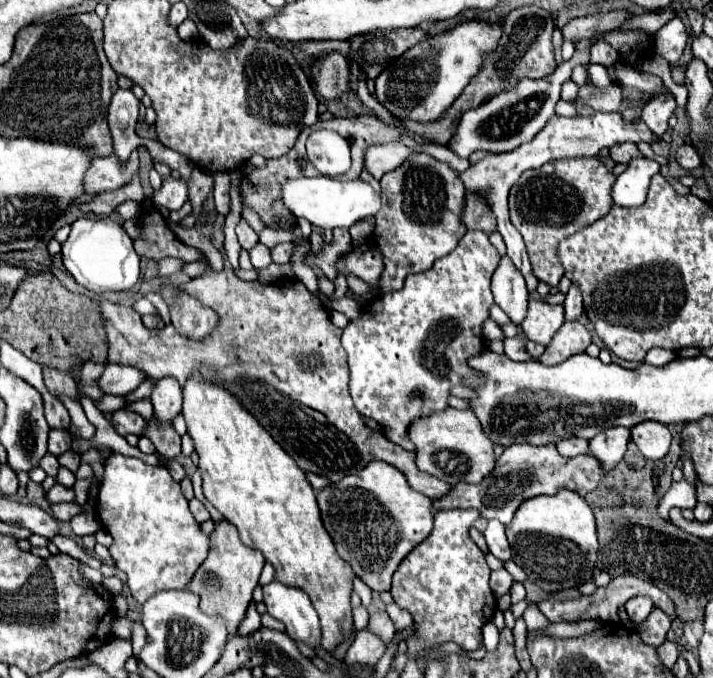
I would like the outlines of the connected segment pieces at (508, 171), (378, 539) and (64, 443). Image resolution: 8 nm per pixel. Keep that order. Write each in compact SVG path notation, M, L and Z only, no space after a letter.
M594 113L592 117L552 117L546 127L528 143L520 145L518 149L510 151L510 153L498 153L498 155L488 155L484 157L482 161L470 165L464 173L460 173L462 181L464 181L464 187L468 191L476 191L476 193L482 193L496 219L498 219L498 231L500 235L504 237L504 243L508 247L508 257L514 261L514 267L524 275L526 279L526 287L528 291L536 291L536 285L538 285L538 279L532 275L532 269L530 269L530 261L528 261L528 255L526 255L526 249L524 249L524 241L522 241L522 235L518 233L518 229L510 223L510 217L508 217L508 191L510 187L518 181L518 177L526 171L526 169L538 169L542 167L544 163L548 161L554 161L554 159L572 159L572 157L594 157L598 155L598 151L602 147L612 147L616 143L656 143L658 137L642 123L642 121L632 121L632 123L626 123L622 119L620 113Z
M372 461L360 469L360 473L346 475L336 485L326 485L316 493L316 499L322 523L338 555L348 561L356 577L376 593L390 591L390 579L400 561L432 531L432 501L410 489L402 473L384 461Z
M51 429L48 436L48 452L60 456L71 449L72 434L64 429Z

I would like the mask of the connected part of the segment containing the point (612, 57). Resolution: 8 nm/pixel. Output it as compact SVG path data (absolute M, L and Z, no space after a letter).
M598 41L596 45L592 45L590 53L592 53L590 63L598 63L598 65L604 65L604 67L610 67L620 59L618 51L614 51L614 47L606 41Z

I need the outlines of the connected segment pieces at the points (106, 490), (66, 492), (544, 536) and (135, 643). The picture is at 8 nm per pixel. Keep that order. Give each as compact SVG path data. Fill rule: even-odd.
M112 453L104 463L104 477L100 482L96 513L104 529L114 537L110 555L114 565L126 573L128 587L132 597L138 603L144 603L156 591L164 589L184 589L192 581L196 569L202 565L208 553L208 535L200 531L200 525L194 521L188 501L180 491L180 483L172 479L166 467L152 467L136 457L124 457Z
M56 482L46 493L47 500L51 503L72 502L75 501L75 493L73 488L66 488Z
M558 489L556 495L526 499L506 525L506 535L512 547L512 561L526 571L532 583L548 593L578 587L594 575L598 559L594 515L588 503L570 489Z
M136 621L134 623L134 629L132 629L132 647L134 647L134 651L132 651L132 657L138 661L138 655L140 655L140 649L144 647L144 643L146 643L146 631L144 631L144 627L140 625L140 621Z

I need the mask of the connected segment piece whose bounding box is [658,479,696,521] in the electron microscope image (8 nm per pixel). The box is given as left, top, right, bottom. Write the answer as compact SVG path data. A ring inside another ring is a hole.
M688 481L672 483L668 493L658 501L658 515L664 521L670 521L668 513L672 507L682 507L682 509L692 509L696 505L696 489Z

